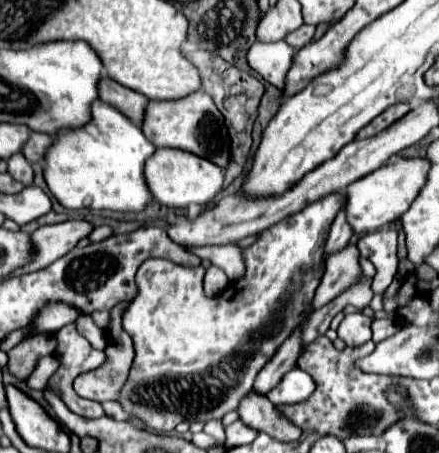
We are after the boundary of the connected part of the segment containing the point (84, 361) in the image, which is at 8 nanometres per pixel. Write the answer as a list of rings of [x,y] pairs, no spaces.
[[[74,323],[62,327],[56,331],[58,347],[56,347],[56,359],[60,361],[60,367],[50,377],[46,389],[60,395],[60,399],[66,403],[66,407],[78,407],[78,409],[92,409],[92,405],[100,405],[90,399],[82,399],[76,393],[72,393],[72,381],[84,371],[96,369],[106,362],[104,352],[92,349],[92,345],[78,335]]]

